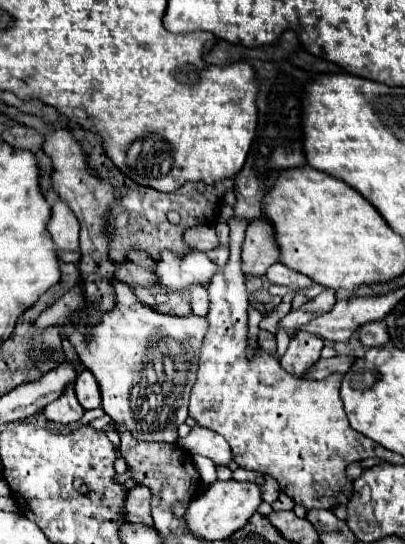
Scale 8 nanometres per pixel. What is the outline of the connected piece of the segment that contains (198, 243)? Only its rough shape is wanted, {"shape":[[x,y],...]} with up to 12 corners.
{"shape":[[198,226],[184,234],[202,252],[220,246],[215,226]]}

